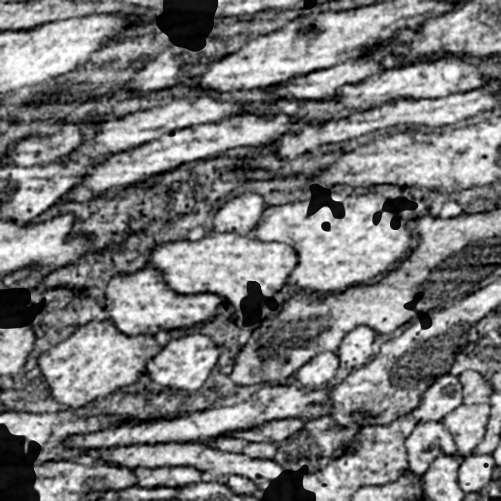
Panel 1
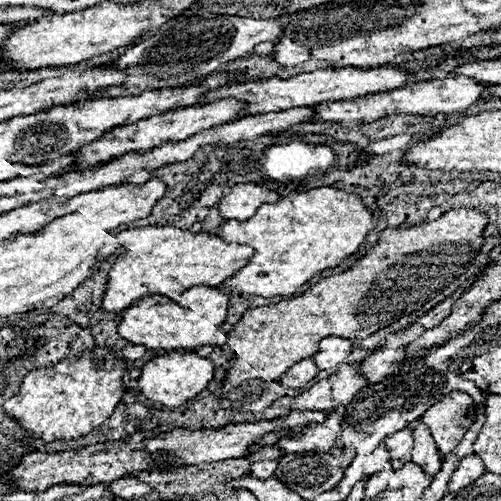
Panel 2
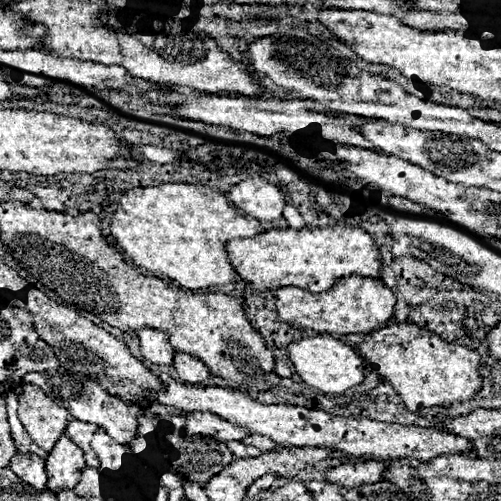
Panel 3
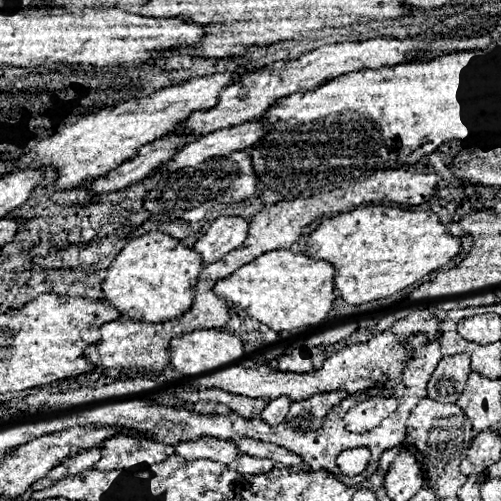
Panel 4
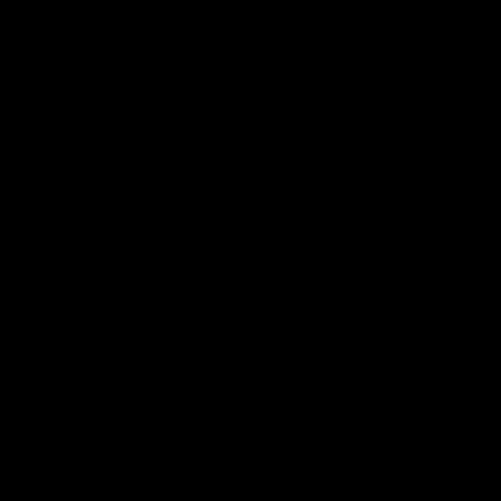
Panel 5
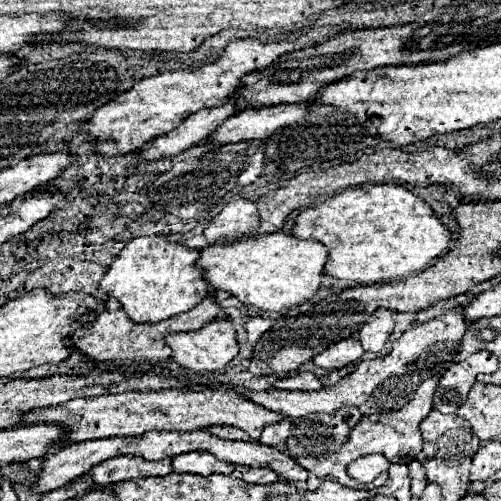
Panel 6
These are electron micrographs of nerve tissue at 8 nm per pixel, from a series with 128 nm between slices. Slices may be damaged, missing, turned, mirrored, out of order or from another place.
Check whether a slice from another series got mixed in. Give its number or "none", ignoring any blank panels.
none

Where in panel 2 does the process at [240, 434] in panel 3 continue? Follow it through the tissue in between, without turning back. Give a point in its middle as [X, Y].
[316, 437]

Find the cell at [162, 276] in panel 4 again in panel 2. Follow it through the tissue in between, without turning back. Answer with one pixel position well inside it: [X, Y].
[158, 323]

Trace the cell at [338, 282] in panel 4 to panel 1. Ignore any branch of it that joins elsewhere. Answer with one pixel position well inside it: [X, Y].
[341, 240]

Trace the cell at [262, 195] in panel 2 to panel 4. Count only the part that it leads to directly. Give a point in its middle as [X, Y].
[228, 233]

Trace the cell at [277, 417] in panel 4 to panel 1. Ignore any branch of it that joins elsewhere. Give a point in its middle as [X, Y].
[262, 451]

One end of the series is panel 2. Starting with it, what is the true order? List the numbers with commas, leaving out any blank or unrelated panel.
2, 3, 1, 6, 4

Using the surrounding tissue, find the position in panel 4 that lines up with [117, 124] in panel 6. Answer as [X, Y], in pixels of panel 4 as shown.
[126, 127]

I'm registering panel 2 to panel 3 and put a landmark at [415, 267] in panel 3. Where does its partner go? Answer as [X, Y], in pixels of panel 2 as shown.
[96, 282]

